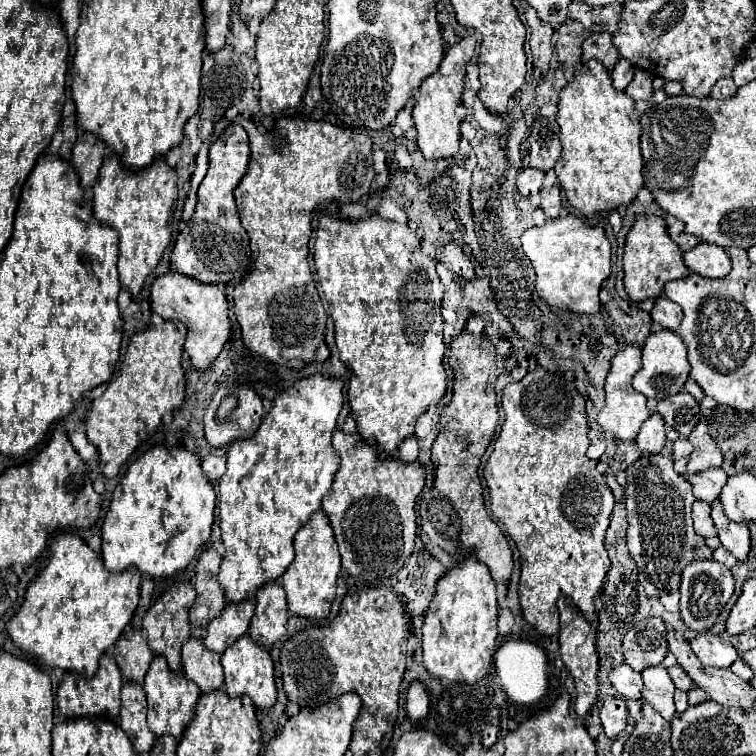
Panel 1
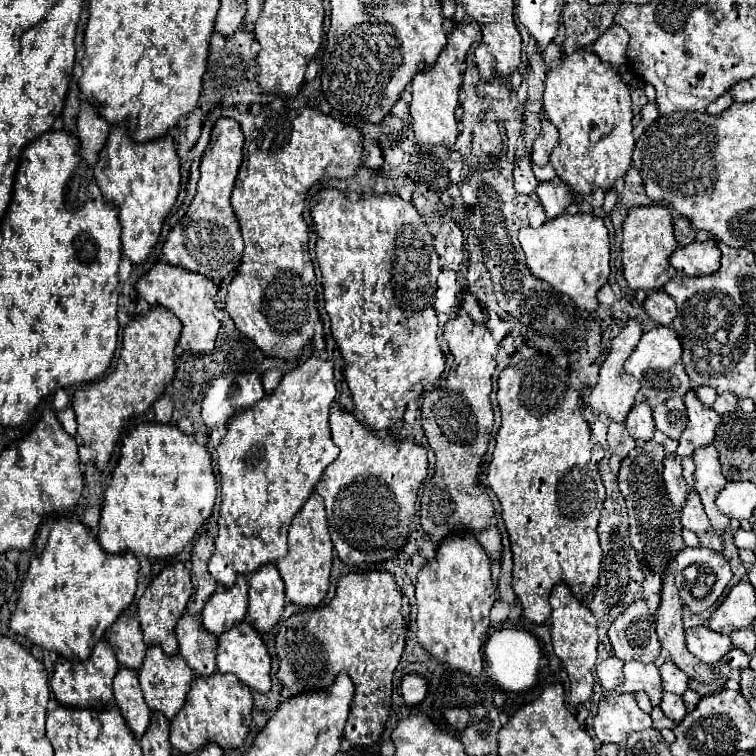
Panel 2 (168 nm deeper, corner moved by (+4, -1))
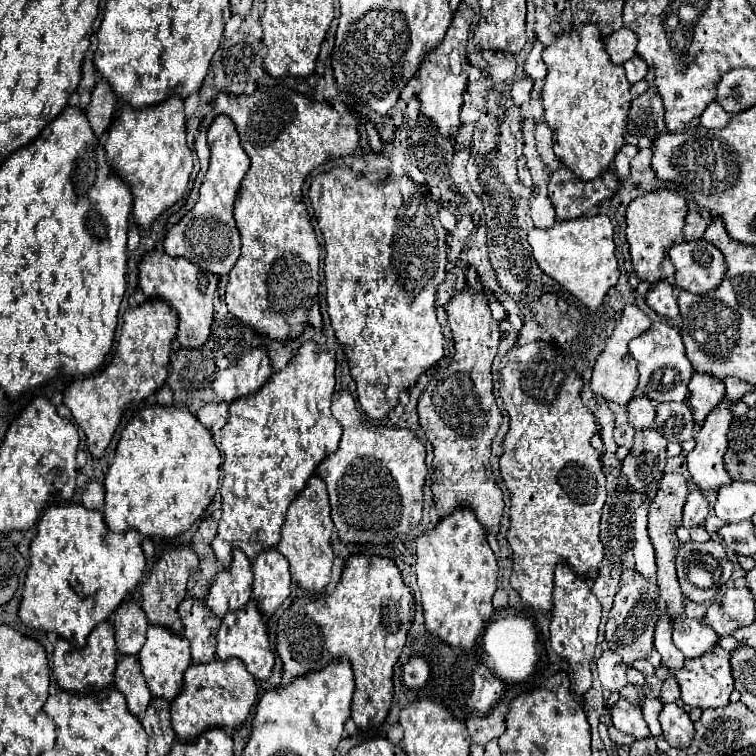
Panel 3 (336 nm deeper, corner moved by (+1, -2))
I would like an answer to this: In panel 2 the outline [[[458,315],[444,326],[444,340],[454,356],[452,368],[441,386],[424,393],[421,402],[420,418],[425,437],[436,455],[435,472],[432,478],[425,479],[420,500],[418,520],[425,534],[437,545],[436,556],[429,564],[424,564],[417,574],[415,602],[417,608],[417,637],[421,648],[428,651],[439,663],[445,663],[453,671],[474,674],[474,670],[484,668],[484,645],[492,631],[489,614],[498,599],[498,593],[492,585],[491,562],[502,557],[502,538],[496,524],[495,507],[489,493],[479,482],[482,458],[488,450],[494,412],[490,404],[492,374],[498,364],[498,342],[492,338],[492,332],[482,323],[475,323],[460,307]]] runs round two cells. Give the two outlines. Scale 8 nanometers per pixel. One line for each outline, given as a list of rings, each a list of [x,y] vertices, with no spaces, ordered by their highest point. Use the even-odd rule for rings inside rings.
[[[462,307],[457,312],[458,315],[446,323],[442,334],[454,356],[452,368],[441,386],[424,393],[421,402],[421,425],[435,452],[436,470],[432,478],[423,483],[418,520],[436,545],[444,543],[448,536],[469,534],[494,562],[502,557],[502,538],[496,524],[495,507],[478,478],[495,421],[490,390],[492,374],[498,364],[498,342],[484,324],[475,323]]]
[[[472,535],[448,536],[444,543],[437,545],[436,556],[429,564],[424,564],[417,574],[415,602],[417,608],[417,637],[421,648],[428,651],[439,663],[445,663],[453,671],[474,674],[474,670],[484,668],[484,645],[492,631],[489,614],[498,599],[498,593],[492,585],[491,561],[480,543]]]

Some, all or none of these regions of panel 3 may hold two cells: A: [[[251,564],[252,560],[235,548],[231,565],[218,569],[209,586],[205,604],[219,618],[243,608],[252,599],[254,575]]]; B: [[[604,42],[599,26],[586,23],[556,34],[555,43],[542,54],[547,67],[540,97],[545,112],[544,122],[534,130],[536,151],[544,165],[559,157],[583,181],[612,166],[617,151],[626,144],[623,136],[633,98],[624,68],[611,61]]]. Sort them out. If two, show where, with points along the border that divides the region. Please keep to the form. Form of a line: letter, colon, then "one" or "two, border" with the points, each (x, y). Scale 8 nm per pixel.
A: one
B: two, border (544, 121), (553, 135), (553, 152), (556, 157)

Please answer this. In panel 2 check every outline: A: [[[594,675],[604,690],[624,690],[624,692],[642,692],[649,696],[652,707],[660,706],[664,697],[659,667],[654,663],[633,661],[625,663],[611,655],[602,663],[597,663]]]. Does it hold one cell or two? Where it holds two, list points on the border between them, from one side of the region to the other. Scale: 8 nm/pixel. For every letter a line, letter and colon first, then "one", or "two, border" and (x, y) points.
A: two, border (624, 662), (622, 665), (624, 679), (617, 687)

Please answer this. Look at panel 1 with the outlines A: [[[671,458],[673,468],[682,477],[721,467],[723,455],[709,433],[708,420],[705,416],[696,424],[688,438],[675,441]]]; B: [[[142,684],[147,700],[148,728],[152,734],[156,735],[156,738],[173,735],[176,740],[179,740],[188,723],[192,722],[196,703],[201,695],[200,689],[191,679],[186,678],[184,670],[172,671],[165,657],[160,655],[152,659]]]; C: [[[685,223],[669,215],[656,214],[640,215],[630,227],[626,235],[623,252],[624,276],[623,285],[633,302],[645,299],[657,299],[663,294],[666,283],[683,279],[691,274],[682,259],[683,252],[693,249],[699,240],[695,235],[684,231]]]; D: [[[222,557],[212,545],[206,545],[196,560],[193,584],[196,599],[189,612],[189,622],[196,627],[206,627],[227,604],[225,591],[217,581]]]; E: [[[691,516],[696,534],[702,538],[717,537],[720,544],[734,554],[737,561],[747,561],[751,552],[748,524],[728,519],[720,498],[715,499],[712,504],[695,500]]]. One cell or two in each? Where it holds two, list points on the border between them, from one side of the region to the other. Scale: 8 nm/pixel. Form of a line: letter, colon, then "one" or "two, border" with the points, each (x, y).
A: two, border (687, 438), (692, 445), (686, 463), (686, 474), (688, 476)
B: one
C: two, border (666, 217), (669, 237), (683, 251)
D: one
E: two, border (711, 504), (710, 515), (717, 536)

